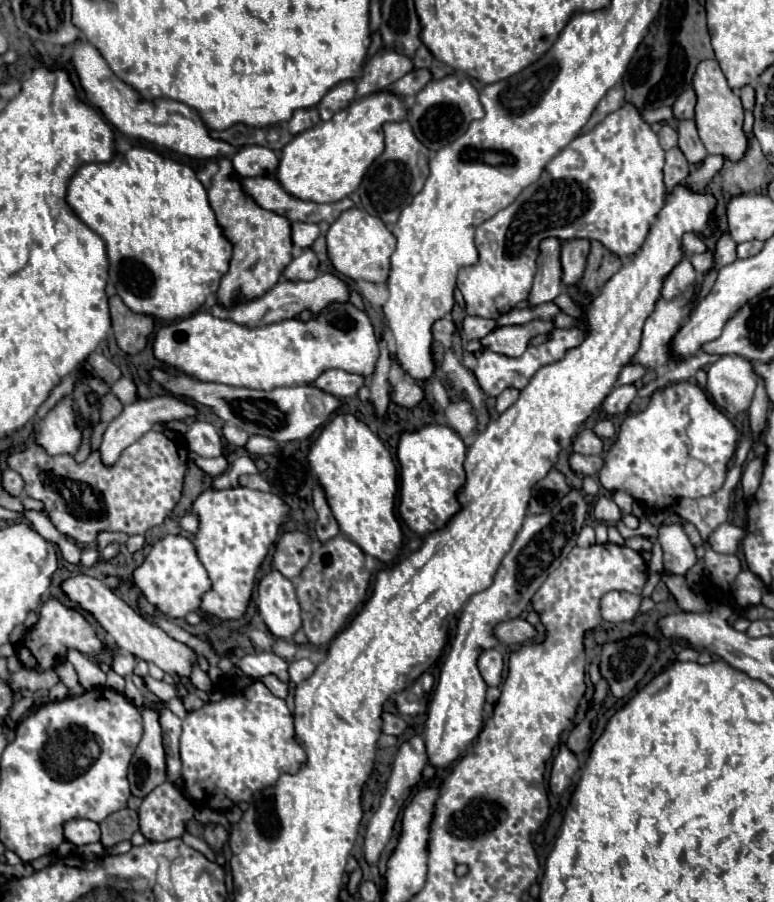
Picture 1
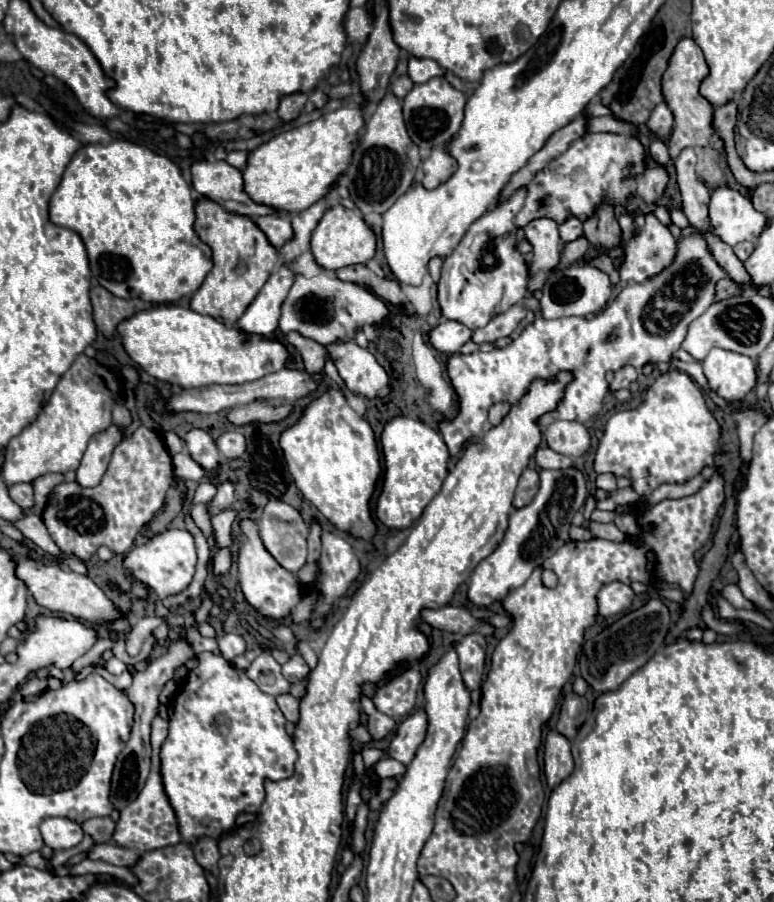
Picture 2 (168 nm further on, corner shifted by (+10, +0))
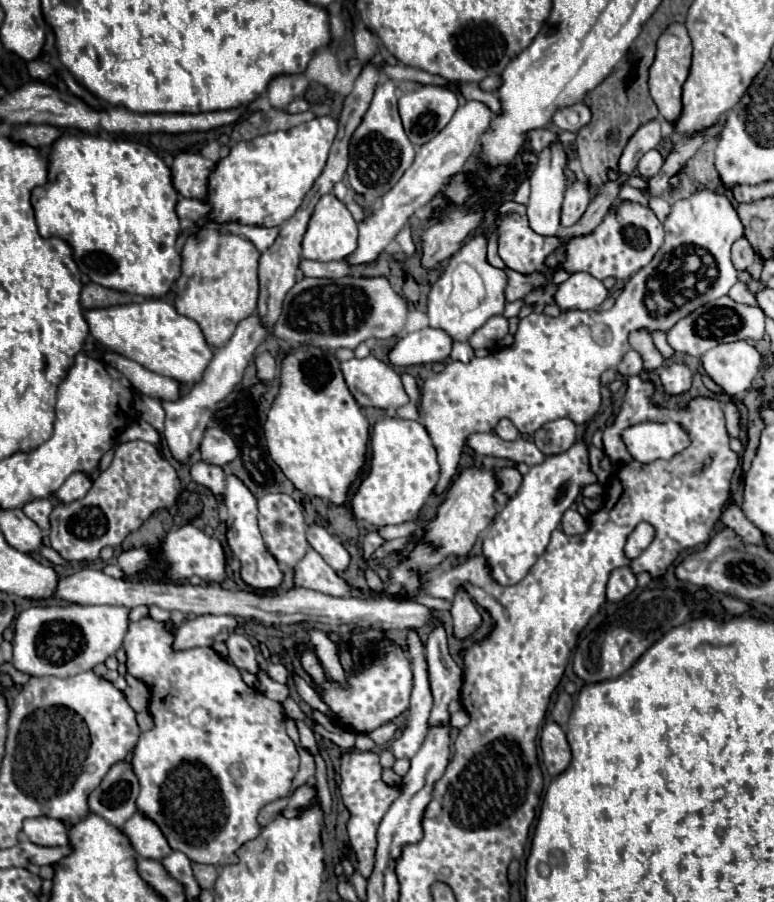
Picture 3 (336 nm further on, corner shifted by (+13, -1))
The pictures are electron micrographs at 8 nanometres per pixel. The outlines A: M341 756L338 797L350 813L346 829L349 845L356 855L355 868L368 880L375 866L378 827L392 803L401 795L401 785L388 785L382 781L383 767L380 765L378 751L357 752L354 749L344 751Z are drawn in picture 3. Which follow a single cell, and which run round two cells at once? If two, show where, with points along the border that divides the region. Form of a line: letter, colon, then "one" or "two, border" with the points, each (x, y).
A: one

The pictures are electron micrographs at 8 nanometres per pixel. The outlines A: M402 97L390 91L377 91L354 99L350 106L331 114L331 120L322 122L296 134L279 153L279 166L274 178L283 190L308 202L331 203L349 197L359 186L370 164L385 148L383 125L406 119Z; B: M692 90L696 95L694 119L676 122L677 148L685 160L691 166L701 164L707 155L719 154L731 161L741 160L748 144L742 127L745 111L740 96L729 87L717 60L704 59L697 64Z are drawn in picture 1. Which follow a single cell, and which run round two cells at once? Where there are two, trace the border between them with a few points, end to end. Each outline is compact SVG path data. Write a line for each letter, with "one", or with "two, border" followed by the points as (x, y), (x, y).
A: one
B: two, border (694, 119), (698, 138), (708, 154)

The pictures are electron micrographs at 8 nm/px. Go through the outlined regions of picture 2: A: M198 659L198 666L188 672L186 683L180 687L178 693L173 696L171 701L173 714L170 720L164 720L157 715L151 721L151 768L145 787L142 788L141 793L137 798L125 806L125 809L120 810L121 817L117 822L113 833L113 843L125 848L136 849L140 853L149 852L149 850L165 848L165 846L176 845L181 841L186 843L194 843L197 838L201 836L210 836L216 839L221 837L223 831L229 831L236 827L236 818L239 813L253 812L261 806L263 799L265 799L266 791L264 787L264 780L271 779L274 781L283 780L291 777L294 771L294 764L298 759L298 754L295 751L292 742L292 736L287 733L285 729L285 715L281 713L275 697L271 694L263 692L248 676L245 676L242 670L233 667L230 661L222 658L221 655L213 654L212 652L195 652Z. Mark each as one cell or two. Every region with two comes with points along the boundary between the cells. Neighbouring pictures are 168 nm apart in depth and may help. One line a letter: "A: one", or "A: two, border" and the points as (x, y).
A: two, border (169, 720), (168, 733), (159, 751), (161, 785), (174, 811), (183, 839)

